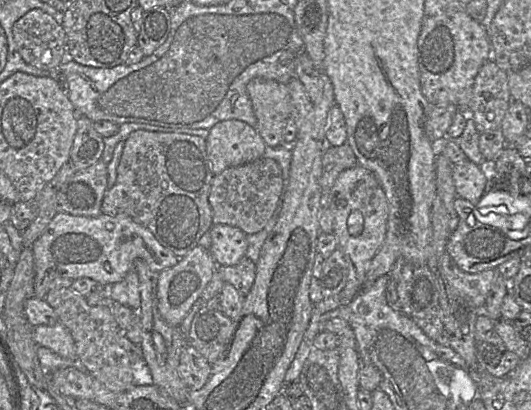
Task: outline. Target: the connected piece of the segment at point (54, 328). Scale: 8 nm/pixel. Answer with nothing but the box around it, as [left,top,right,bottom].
[32,322,76,358]

